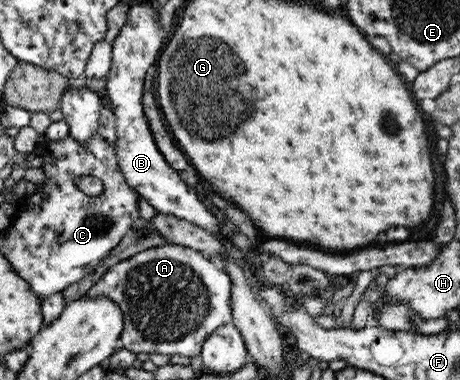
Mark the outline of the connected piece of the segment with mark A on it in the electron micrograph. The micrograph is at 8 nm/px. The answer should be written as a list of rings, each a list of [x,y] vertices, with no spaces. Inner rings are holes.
[[[170,242],[142,250],[109,268],[92,288],[88,297],[108,297],[116,302],[124,316],[124,330],[120,334],[122,349],[134,353],[182,354],[194,358],[202,352],[202,344],[216,328],[232,323],[232,279],[200,252]]]

